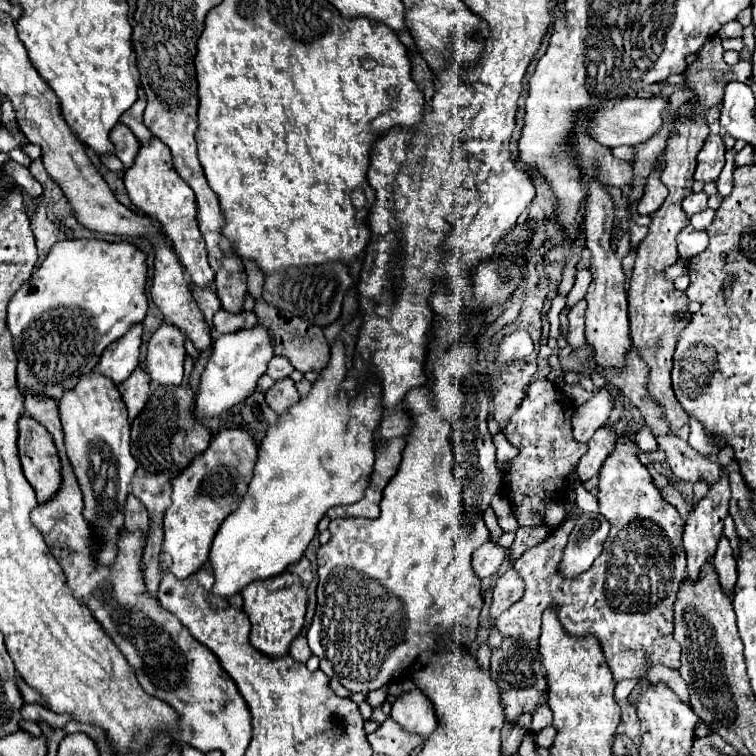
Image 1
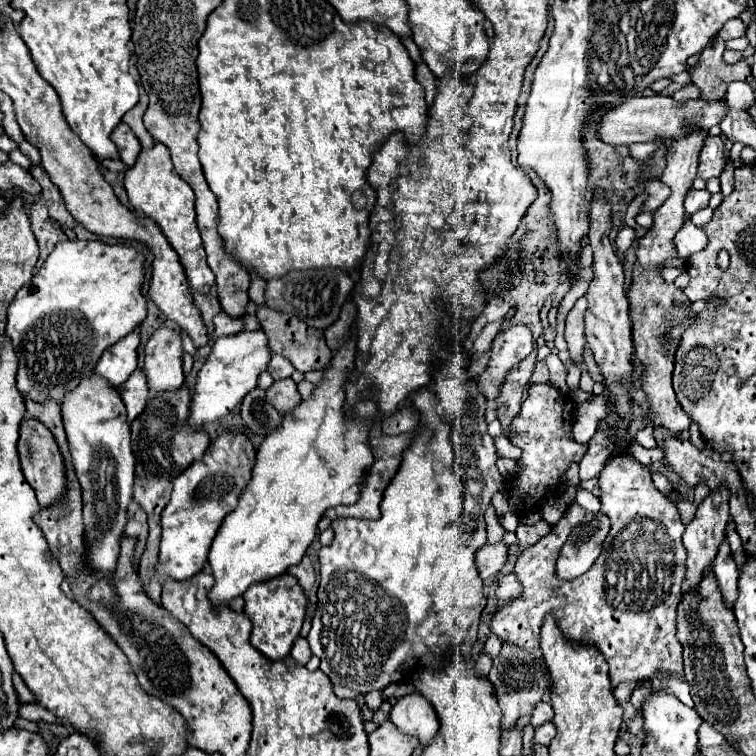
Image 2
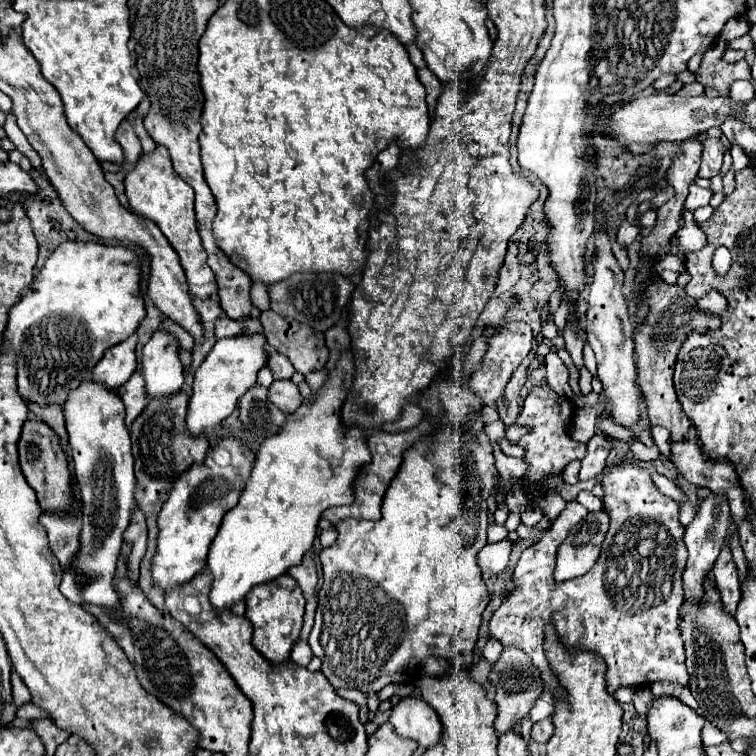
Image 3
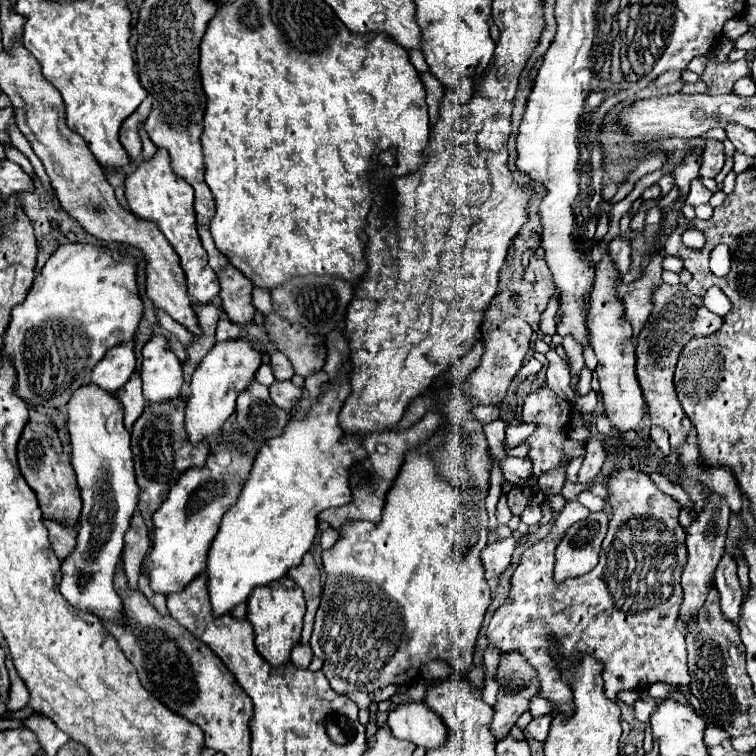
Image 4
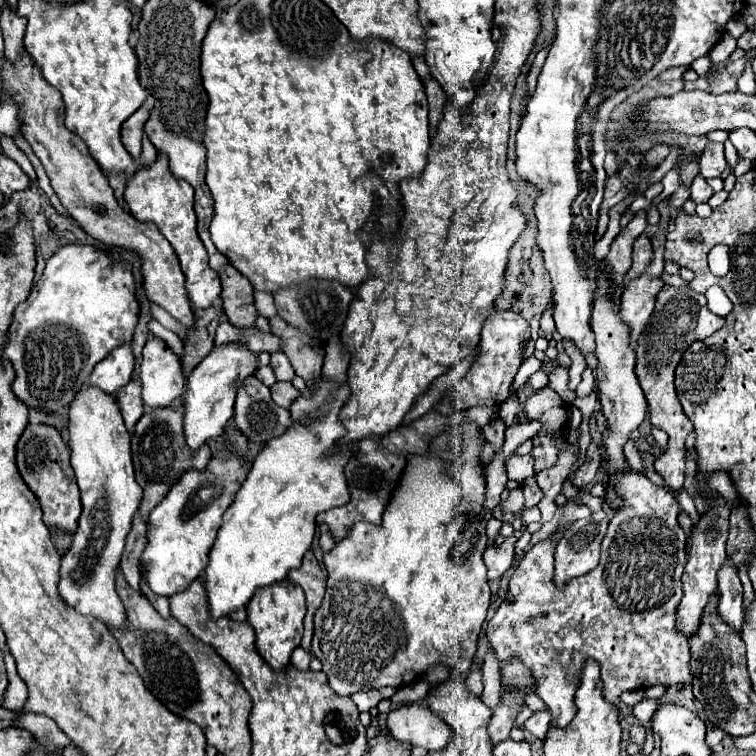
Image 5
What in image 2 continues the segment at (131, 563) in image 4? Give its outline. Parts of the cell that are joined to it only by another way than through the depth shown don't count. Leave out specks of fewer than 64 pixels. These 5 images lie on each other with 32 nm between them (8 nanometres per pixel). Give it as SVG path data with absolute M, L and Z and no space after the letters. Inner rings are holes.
M134 500L130 502L130 508L128 508L128 522L126 522L124 534L134 536L138 540L136 556L142 556L144 544L146 544L146 534L148 534L148 522L146 522L146 512L142 512L142 508Z

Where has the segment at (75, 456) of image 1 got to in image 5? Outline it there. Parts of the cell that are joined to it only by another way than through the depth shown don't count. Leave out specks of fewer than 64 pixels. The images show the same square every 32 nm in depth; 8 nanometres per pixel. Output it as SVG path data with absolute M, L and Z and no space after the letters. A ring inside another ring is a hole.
M88 386L74 396L68 408L68 432L72 450L72 468L82 494L82 516L72 548L62 556L58 590L66 604L84 616L96 616L106 626L124 628L126 614L114 588L116 568L120 564L126 534L132 516L138 510L142 488L134 480L130 434L124 428L122 412L114 396Z

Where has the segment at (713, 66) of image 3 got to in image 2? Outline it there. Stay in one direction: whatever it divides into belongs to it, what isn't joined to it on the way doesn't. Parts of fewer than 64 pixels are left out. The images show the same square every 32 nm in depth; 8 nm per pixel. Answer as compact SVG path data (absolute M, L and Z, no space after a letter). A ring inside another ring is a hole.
M716 36L702 50L698 64L688 70L692 84L700 88L700 98L710 100L710 102L724 98L728 84L734 80L752 82L748 62L742 58L740 62L730 66L722 60L722 52L724 52L724 40L720 36Z

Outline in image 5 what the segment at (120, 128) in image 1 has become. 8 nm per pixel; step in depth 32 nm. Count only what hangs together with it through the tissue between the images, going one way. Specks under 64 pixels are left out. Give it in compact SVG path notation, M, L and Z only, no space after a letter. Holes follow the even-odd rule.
M138 110L122 124L122 132L120 132L122 144L132 158L140 156L140 140L142 140L142 128L144 128L146 120L148 120L148 112Z

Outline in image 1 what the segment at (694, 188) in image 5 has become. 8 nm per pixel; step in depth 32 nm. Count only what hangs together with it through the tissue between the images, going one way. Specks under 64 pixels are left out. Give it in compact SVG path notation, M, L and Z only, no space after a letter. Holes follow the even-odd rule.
M698 192L698 194L690 194L684 202L682 202L682 210L686 212L686 216L690 218L690 216L694 216L696 212L702 212L702 210L706 210L708 208L708 196L704 194L704 192Z

